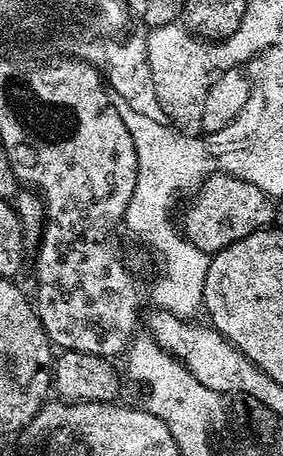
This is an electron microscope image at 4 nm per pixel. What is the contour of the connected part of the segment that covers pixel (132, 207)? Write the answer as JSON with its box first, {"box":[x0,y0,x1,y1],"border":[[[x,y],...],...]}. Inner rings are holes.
{"box":[125,203,211,317],"border":[[[129,203],[125,216],[125,227],[128,227],[159,262],[159,275],[155,279],[155,288],[151,291],[154,306],[161,311],[168,311],[180,317],[191,317],[203,305],[205,273],[211,264],[211,255],[194,247],[183,238],[176,220],[168,211],[139,211],[139,203]]]}

